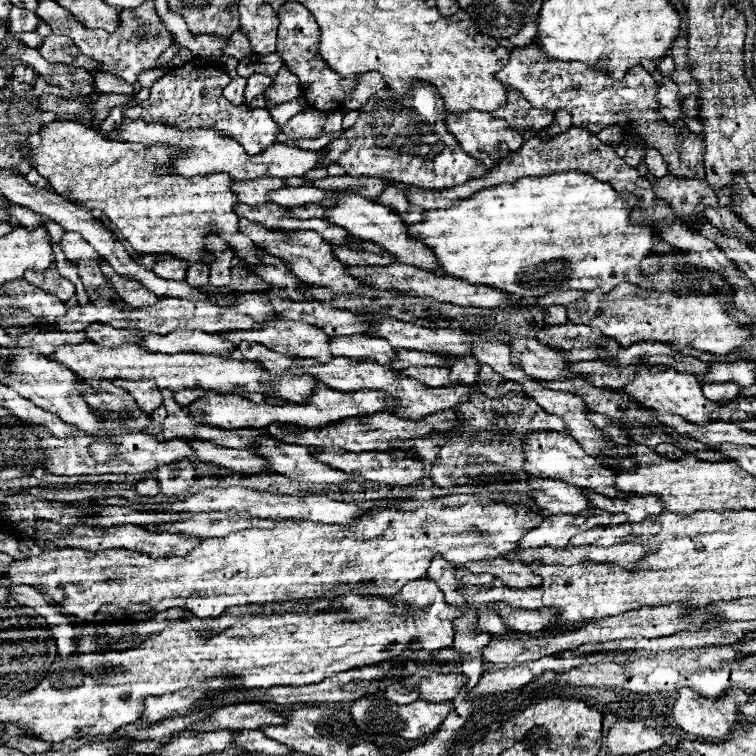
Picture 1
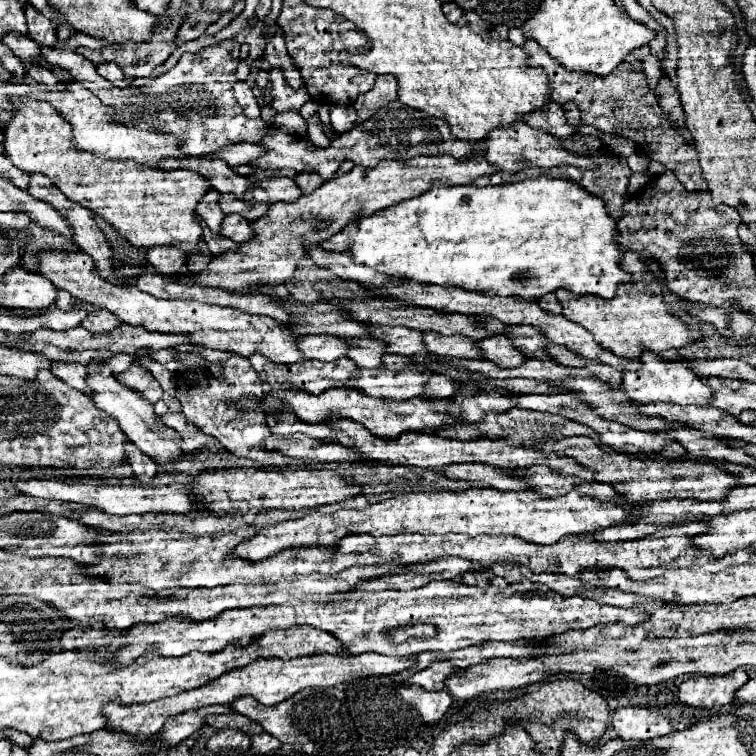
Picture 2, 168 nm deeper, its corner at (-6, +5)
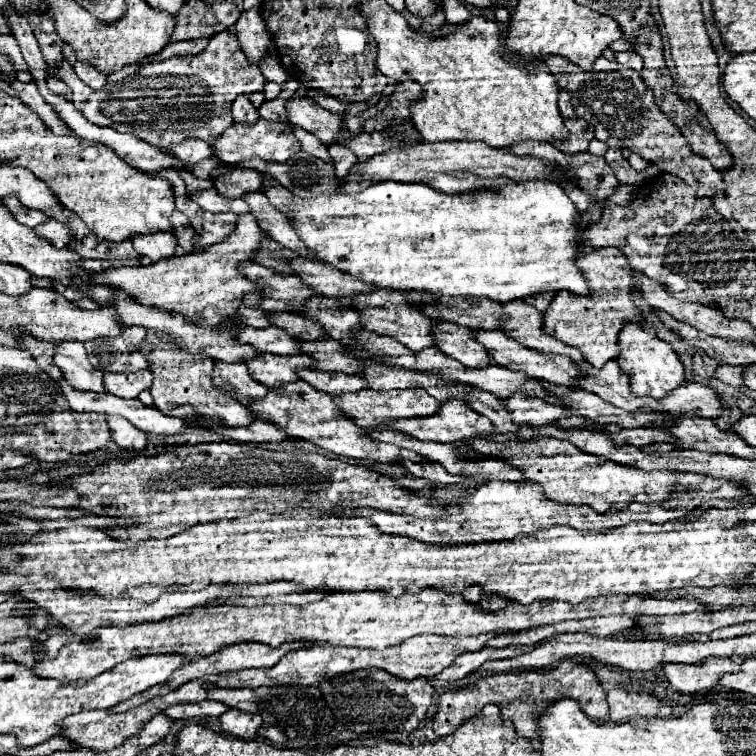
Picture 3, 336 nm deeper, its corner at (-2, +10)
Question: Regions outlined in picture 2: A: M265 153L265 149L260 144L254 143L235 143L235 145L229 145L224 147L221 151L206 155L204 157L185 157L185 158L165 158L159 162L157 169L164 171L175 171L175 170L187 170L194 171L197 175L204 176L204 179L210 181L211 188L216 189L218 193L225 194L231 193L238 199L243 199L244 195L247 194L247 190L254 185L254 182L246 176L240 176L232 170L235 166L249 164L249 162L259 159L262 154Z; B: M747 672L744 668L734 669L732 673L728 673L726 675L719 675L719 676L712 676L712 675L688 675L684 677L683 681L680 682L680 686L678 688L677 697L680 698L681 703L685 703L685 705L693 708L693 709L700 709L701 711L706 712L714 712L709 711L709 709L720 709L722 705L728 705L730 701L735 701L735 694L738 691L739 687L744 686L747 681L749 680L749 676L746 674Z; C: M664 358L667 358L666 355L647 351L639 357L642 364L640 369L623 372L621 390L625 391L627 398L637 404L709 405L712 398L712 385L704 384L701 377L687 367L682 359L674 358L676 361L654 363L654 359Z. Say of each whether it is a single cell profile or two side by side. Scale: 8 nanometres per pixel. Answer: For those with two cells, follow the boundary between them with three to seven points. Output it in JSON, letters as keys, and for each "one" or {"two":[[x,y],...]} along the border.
{"A":{"two":[[204,157],[219,158],[231,168]]},"B":"one","C":"one"}

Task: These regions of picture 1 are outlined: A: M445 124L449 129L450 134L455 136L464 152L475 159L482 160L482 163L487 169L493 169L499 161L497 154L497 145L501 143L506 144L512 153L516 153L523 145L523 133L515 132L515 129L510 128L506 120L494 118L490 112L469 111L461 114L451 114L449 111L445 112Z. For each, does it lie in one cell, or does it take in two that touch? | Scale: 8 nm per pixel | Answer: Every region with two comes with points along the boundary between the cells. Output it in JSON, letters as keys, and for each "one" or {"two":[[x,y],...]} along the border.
{"A":"one"}

